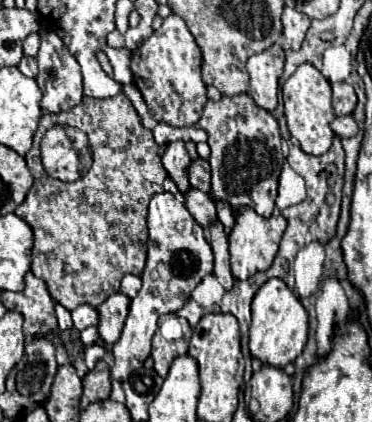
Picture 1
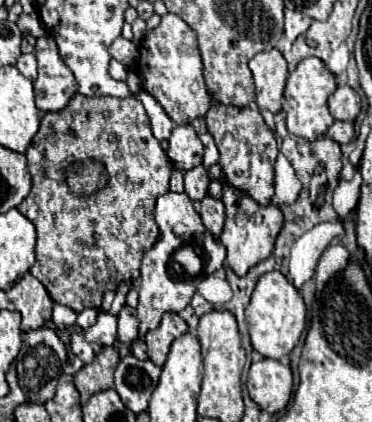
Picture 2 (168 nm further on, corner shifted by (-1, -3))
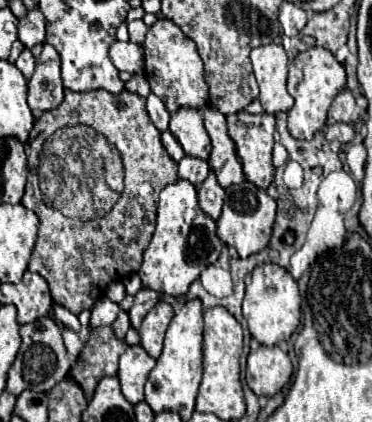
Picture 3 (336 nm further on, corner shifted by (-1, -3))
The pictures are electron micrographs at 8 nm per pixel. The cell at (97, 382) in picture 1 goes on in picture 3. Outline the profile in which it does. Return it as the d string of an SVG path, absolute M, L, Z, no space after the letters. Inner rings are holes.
M110 327L94 329L86 341L84 353L80 353L76 365L70 369L70 377L82 387L90 401L94 389L102 377L114 377L118 371L118 359L126 351L126 343L116 339Z

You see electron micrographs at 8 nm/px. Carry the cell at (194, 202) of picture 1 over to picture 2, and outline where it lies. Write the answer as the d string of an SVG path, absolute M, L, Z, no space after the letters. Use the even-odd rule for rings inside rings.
M204 165L184 171L184 191L192 201L200 201L208 193L208 185L210 185L210 177Z

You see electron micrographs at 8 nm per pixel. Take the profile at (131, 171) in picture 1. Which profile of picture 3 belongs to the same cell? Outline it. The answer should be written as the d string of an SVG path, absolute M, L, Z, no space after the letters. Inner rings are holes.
M66 89L64 101L56 109L42 113L34 121L34 129L24 143L24 149L30 161L30 173L22 205L34 211L40 219L38 241L34 245L28 269L32 273L40 273L46 279L54 303L78 315L84 309L92 309L92 305L100 297L104 297L106 287L112 281L120 281L124 275L136 273L140 269L142 253L152 241L160 191L166 185L178 181L176 163L168 157L160 143L160 131L152 125L146 113L146 99L130 91L124 91L120 97L116 97L104 89L88 93L74 93ZM72 125L92 127L96 133L104 135L122 157L124 191L112 211L100 219L80 221L74 217L66 217L58 209L48 207L42 201L38 185L38 157L42 145L54 131Z

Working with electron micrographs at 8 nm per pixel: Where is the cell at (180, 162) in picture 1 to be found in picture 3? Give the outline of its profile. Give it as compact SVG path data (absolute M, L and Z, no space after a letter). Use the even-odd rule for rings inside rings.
M188 107L178 109L170 119L170 131L176 137L176 141L182 145L186 155L208 161L212 143L204 129L198 109L188 109Z

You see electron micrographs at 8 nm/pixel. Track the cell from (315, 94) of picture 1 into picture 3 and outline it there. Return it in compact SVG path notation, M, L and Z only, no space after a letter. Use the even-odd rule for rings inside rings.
M310 47L304 53L298 53L290 63L288 71L288 93L294 97L294 107L288 111L288 131L294 139L310 141L316 131L326 125L326 113L336 97L346 87L344 67L334 59L328 49Z

